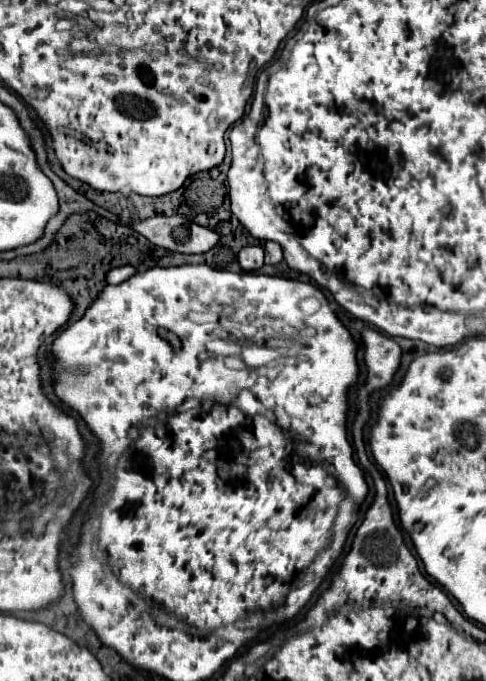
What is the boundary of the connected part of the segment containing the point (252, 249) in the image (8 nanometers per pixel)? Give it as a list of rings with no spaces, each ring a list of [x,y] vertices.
[[[245,246],[239,250],[237,260],[245,272],[255,272],[263,266],[263,248],[261,246]]]

